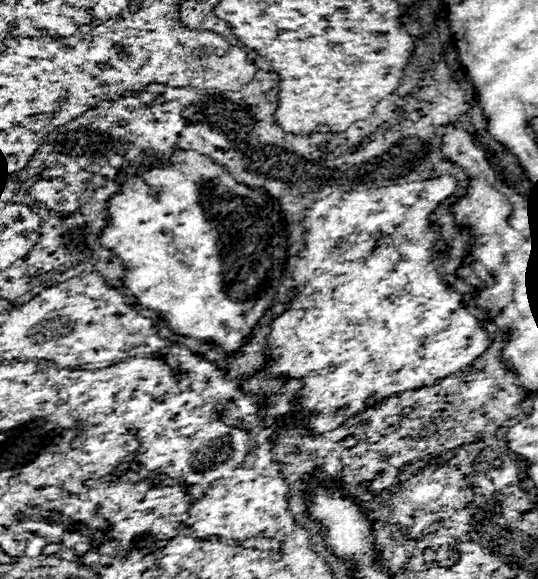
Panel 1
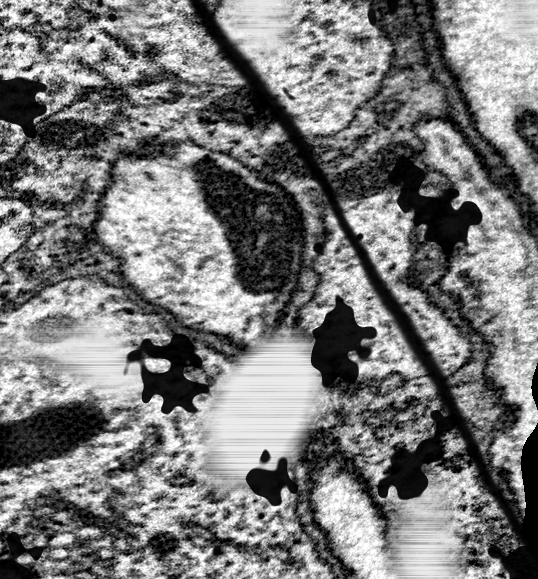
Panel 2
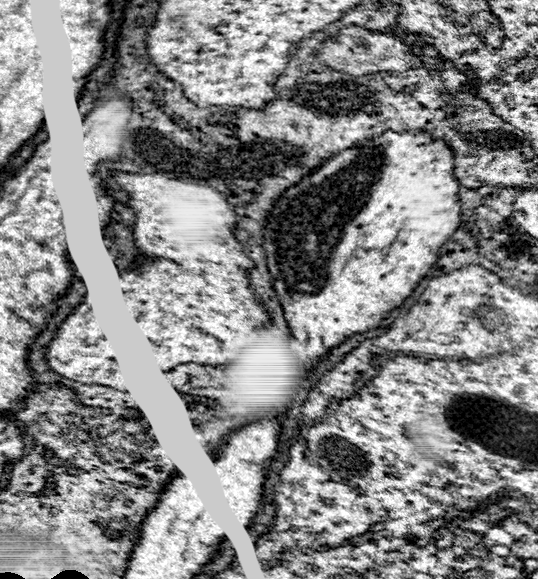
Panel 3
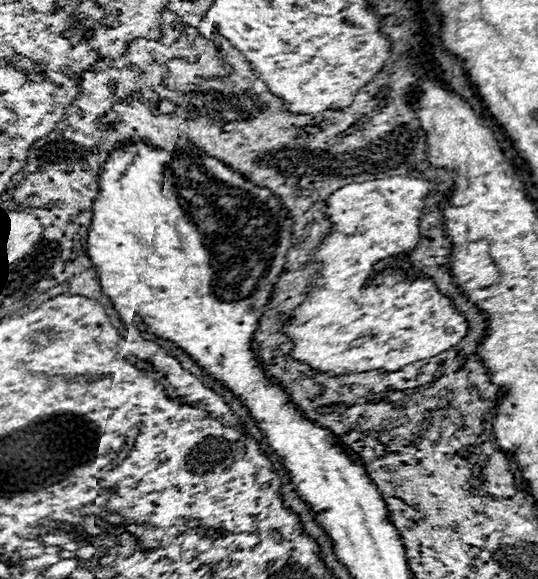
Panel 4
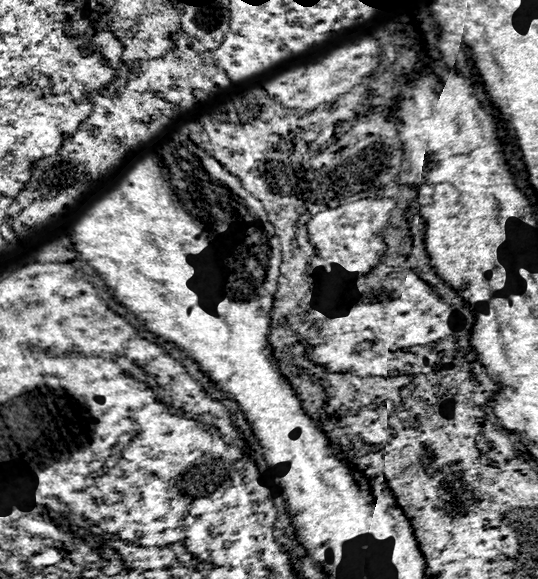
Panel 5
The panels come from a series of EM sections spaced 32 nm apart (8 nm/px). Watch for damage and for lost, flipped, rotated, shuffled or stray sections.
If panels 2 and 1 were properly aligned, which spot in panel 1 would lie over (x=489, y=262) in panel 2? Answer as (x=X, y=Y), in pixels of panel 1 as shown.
(x=500, y=253)

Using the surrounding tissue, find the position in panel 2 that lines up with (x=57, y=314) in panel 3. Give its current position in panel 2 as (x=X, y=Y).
(x=452, y=316)

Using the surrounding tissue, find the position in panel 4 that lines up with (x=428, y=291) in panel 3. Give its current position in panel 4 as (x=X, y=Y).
(x=105, y=314)

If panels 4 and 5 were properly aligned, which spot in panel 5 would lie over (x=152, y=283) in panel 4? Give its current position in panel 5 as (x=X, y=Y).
(x=150, y=277)

